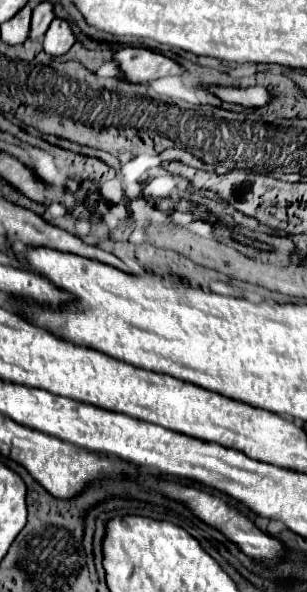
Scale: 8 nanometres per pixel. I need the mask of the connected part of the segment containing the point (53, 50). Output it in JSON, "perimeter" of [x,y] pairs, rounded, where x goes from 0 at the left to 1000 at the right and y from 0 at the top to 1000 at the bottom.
{"perimeter":[[[179,29],[147,56],[147,69],[140,69],[140,83],[160,90],[160,93],[205,93],[231,83],[231,76],[244,73],[244,59],[231,52],[231,42],[212,35],[212,32],[192,32]]]}

